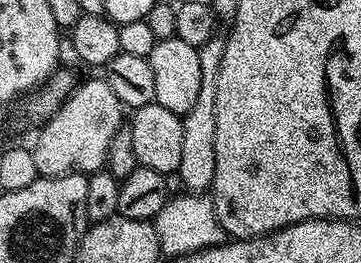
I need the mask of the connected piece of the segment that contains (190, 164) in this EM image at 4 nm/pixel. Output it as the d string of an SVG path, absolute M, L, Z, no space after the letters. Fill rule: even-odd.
M214 36L206 40L199 49L199 69L203 82L199 84L199 96L191 112L187 112L181 120L183 124L183 153L179 159L176 177L186 191L205 192L212 187L215 176L215 84L219 80L219 64L223 64L225 38Z

